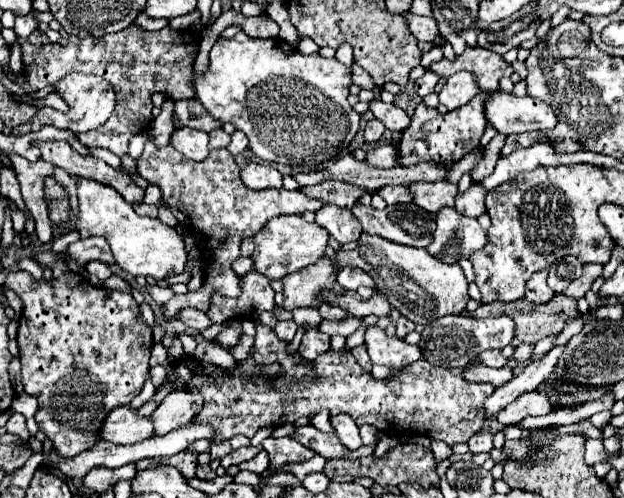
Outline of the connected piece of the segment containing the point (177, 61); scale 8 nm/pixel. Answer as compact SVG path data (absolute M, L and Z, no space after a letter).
M136 25L126 27L124 31L104 35L100 39L92 37L61 38L58 43L50 43L46 33L36 29L32 35L18 37L22 49L22 69L36 89L46 85L56 85L68 73L90 73L106 77L116 91L116 111L112 113L106 125L98 129L78 134L79 141L88 147L102 147L118 157L128 151L128 141L138 131L144 131L152 121L152 93L166 91L176 99L190 99L194 91L190 87L194 51L198 49L198 33L192 31L174 31L164 27L160 31L144 31Z

